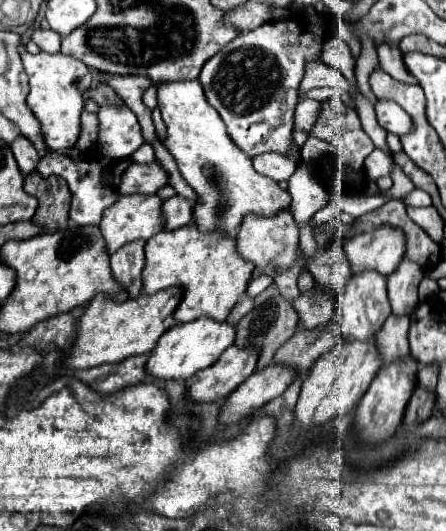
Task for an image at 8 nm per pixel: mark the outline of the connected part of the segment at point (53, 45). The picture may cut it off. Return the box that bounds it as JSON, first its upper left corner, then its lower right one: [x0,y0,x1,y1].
[33,29,61,53]

